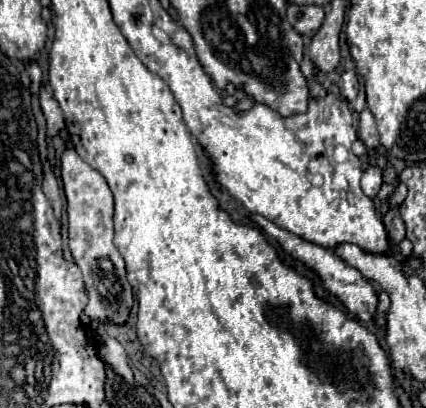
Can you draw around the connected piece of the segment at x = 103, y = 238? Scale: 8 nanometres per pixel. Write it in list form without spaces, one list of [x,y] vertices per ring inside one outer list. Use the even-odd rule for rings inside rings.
[[[65,149],[61,155],[61,179],[63,189],[67,197],[67,219],[69,219],[69,249],[77,263],[77,267],[83,273],[85,289],[89,295],[89,303],[85,307],[85,315],[89,317],[89,327],[95,333],[101,323],[115,323],[123,325],[127,323],[127,315],[131,309],[133,289],[127,283],[125,277],[125,261],[117,247],[113,245],[113,195],[105,181],[105,177],[95,171],[91,165],[87,165],[75,149]],[[97,259],[113,259],[113,265],[117,267],[117,275],[121,275],[121,283],[125,283],[125,299],[121,299],[121,307],[109,307],[109,303],[101,303],[101,297],[97,293]]]

